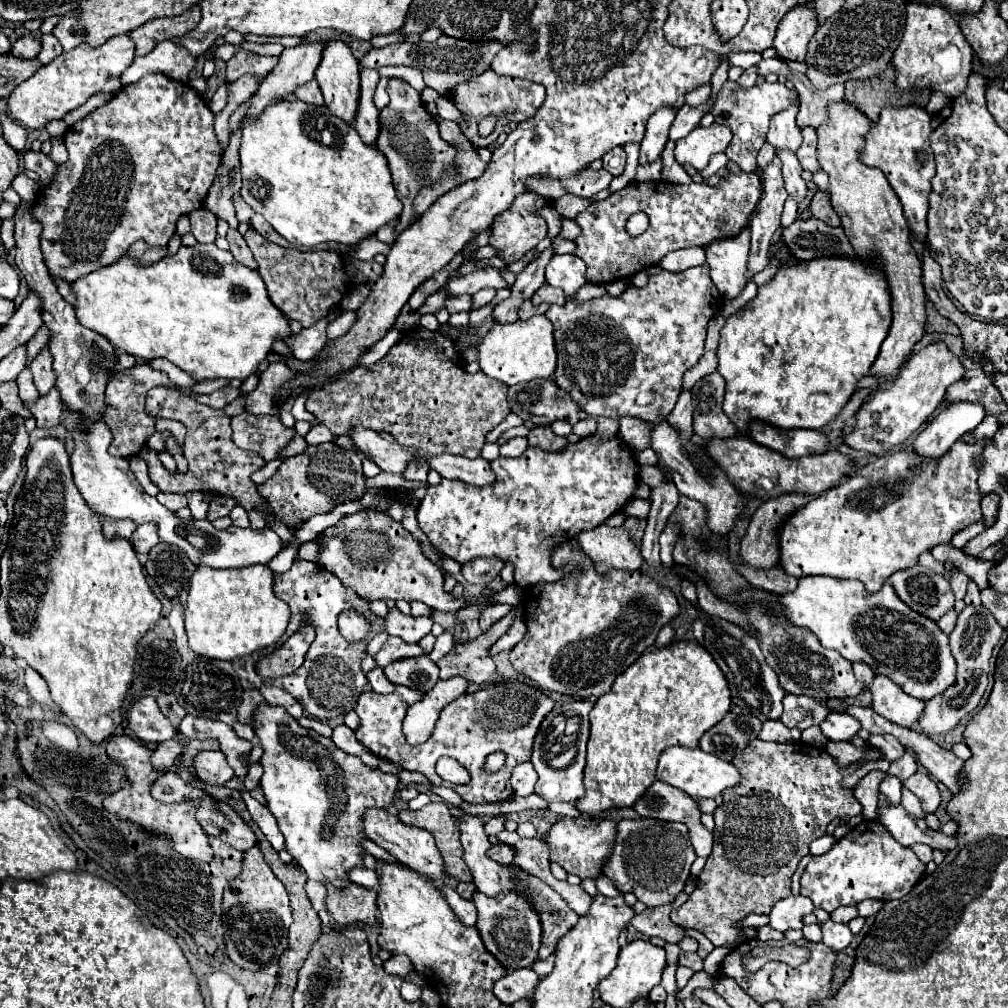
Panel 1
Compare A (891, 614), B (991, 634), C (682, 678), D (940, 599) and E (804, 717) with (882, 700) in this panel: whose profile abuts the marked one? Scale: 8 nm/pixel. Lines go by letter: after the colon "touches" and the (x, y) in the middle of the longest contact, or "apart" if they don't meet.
A: touches (901, 688)
B: touches (923, 712)
C: apart
D: apart
E: apart

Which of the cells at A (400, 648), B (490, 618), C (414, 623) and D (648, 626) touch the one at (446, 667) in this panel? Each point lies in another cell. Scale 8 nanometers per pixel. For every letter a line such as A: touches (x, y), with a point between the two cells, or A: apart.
A: apart
B: touches (497, 621)
C: apart
D: touches (524, 611)

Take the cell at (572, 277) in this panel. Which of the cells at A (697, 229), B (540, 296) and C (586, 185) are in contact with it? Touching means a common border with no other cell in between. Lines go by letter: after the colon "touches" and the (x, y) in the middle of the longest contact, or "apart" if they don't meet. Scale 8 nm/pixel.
A: touches (584, 263)
B: touches (559, 288)
C: apart

